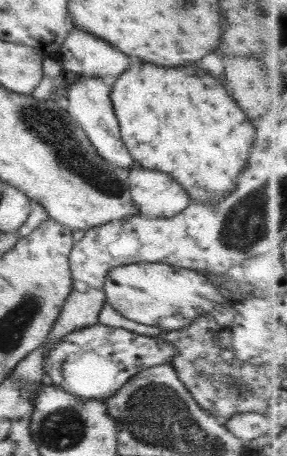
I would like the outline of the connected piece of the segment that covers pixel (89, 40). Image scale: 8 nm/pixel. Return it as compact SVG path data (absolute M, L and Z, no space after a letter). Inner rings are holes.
M75 27L67 32L65 41L55 47L54 55L59 58L67 78L75 75L117 77L129 67L129 57L119 49Z

